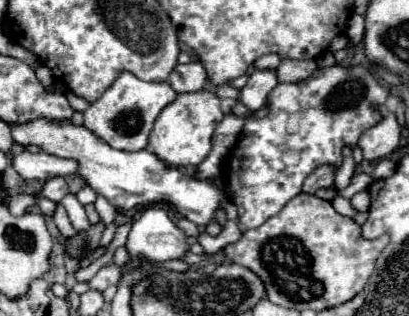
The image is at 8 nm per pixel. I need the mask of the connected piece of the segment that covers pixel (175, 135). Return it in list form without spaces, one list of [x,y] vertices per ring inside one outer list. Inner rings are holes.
[[[199,89],[193,93],[179,93],[177,99],[159,113],[149,135],[149,145],[153,147],[153,153],[167,165],[195,167],[211,153],[211,137],[221,119],[221,99],[213,91]]]

